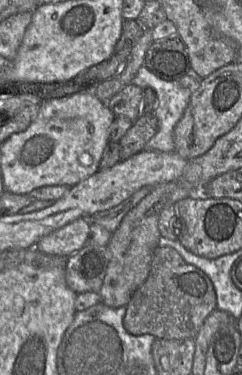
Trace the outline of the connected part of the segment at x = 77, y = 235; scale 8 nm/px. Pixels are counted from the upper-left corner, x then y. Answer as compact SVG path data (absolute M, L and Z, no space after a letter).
M79 218L43 236L35 246L45 254L70 256L87 244L89 230L89 220Z

